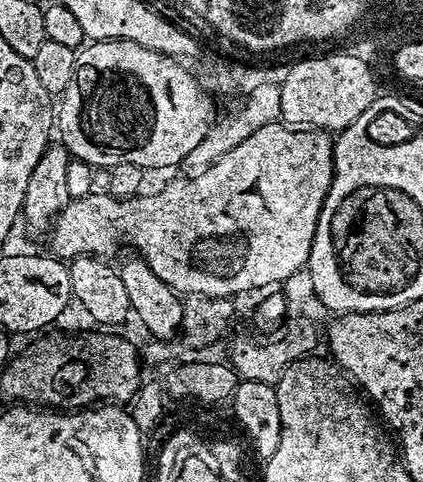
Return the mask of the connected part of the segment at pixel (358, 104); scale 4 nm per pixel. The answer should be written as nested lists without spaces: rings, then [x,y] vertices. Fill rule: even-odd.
[[[323,54],[320,58],[303,58],[287,70],[287,75],[279,82],[281,92],[281,118],[284,123],[295,128],[314,128],[324,132],[342,132],[357,116],[365,112],[377,97],[375,91],[375,71],[373,66],[350,54]]]

